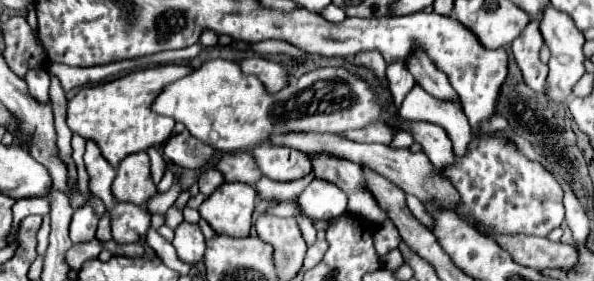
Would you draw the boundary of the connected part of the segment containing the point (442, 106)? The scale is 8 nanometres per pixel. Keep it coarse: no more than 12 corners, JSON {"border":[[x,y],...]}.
{"border":[[416,83],[399,114],[445,128],[457,156],[473,128],[459,102],[437,100]]}

